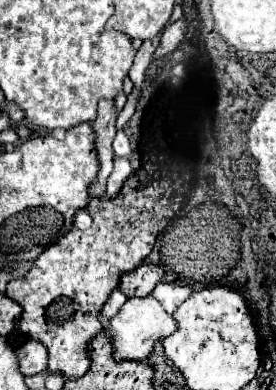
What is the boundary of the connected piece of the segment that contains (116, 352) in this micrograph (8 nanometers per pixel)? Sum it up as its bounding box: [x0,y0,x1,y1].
[102,296,174,362]

